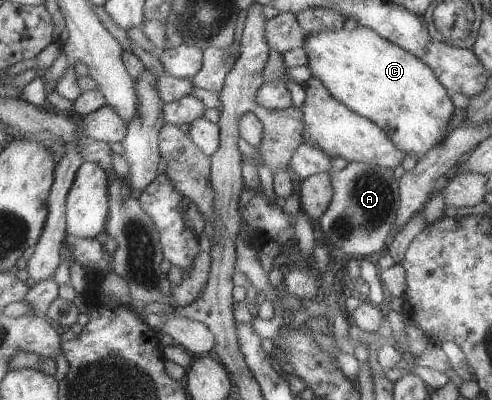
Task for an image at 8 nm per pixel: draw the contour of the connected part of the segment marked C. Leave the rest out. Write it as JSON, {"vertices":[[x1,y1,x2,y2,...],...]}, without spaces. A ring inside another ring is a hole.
{"vertices":[[363,26,352,31,342,29,313,34,307,37,303,47,310,61,304,74,320,78,332,96,383,128,404,155,414,153,420,161,445,139,446,129,454,113,450,93,439,83,431,68,416,55]]}

